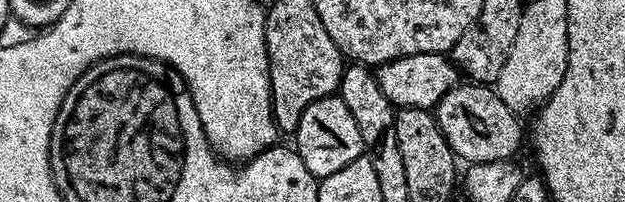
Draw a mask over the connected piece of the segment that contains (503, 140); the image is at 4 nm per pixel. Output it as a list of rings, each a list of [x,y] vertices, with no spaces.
[[[460,83],[441,98],[434,108],[435,119],[455,158],[465,164],[488,164],[511,160],[522,145],[524,133],[517,112],[508,109],[497,90],[485,84]]]

